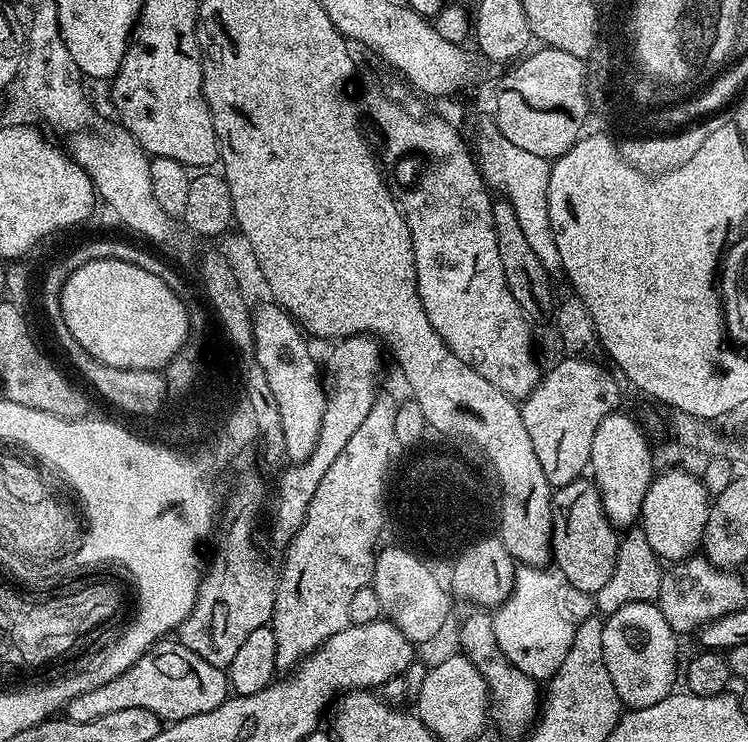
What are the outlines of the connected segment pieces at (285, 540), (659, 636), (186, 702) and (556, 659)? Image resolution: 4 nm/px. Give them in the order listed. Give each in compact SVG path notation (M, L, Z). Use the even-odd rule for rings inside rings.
M370 335L346 336L337 339L331 348L332 353L328 356L328 380L326 379L326 408L322 414L318 442L312 447L308 459L288 466L292 468L286 469L276 484L276 497L272 500L272 544L277 550L287 548L302 526L310 498L314 498L314 490L318 490L318 482L322 482L322 474L330 470L331 463L346 447L346 442L350 442L354 430L366 422L370 406L378 396L376 375L380 372L381 341Z
M651 601L627 603L626 606L609 613L604 620L602 632L603 658L606 661L606 670L610 673L621 705L628 710L646 709L660 702L662 698L671 695L675 689L674 682L678 680L678 636L662 616L658 606Z
M165 638L156 641L134 666L127 668L118 678L78 694L68 703L67 719L74 722L94 722L102 714L114 714L117 710L150 710L158 714L161 721L185 720L194 714L206 714L228 699L230 685L227 671L218 666L210 666L206 658L198 658L194 650L186 650L179 639Z
M521 565L516 569L515 586L511 594L493 613L493 630L496 640L506 659L528 677L544 682L552 678L562 661L566 658L567 651L574 642L577 626L585 621L595 611L593 597L571 585L570 580L561 574L557 568L532 568Z

